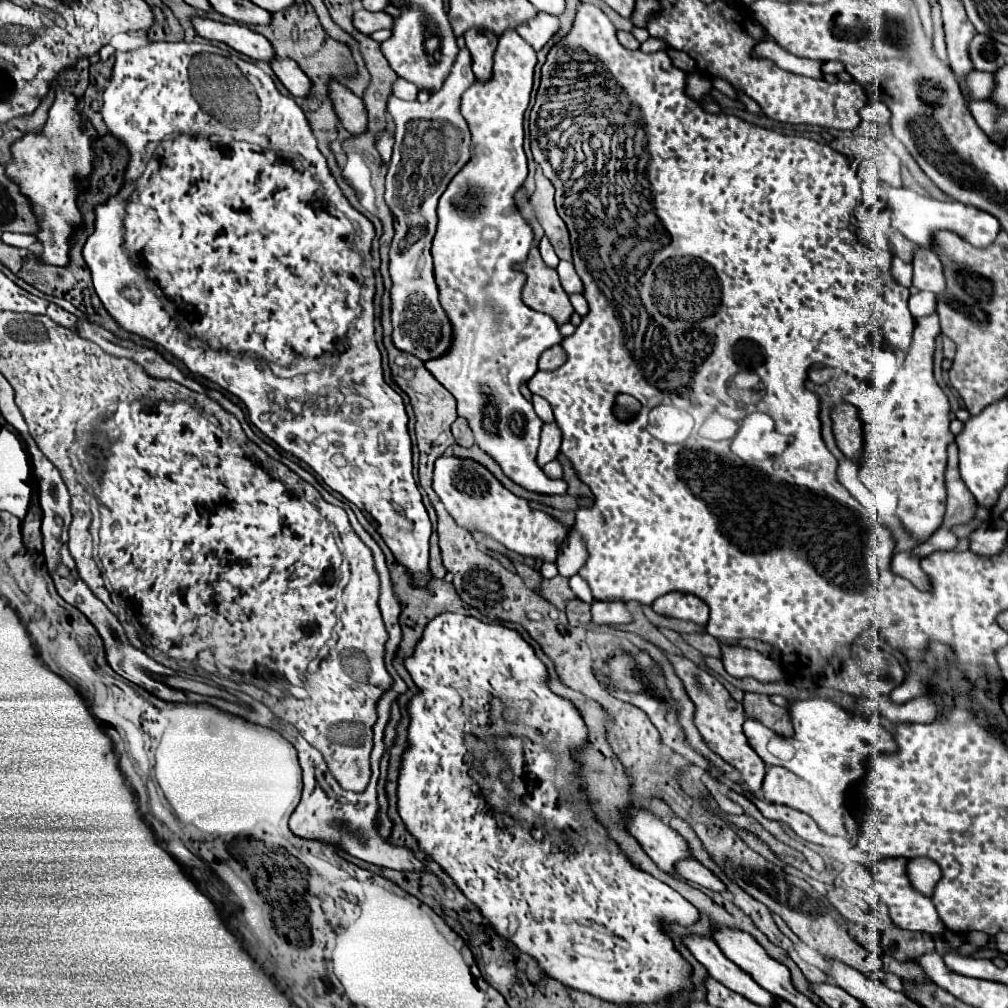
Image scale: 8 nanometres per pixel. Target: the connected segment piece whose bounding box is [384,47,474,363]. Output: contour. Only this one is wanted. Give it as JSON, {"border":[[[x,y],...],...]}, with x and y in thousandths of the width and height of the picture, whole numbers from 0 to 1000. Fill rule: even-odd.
{"border":[[[462,47],[455,50],[450,64],[454,68],[446,70],[440,78],[438,96],[437,90],[433,90],[425,102],[413,102],[415,86],[401,78],[391,80],[393,96],[385,96],[385,112],[393,124],[393,142],[383,172],[381,191],[383,203],[391,215],[391,235],[385,249],[385,269],[389,275],[389,340],[395,348],[407,350],[421,360],[438,354],[448,342],[448,320],[435,297],[427,241],[435,221],[435,197],[442,189],[448,176],[462,164],[462,158],[466,158],[466,130],[454,110],[458,90],[462,90],[462,86],[470,80],[468,57]]]}

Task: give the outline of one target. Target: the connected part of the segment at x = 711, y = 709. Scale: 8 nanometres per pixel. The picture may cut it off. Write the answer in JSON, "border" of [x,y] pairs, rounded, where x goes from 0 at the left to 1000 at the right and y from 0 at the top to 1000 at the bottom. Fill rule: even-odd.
{"border":[[[661,648],[661,652],[663,652],[663,656],[667,658],[667,662],[669,662],[673,674],[677,676],[681,689],[685,691],[685,695],[687,695],[688,701],[690,701],[690,703],[688,703],[688,719],[690,719],[690,723],[694,725],[698,737],[700,737],[708,747],[712,747],[712,733],[720,733],[720,731],[728,733],[730,729],[726,727],[726,723],[736,723],[736,719],[738,719],[738,715],[740,715],[738,701],[724,691],[724,688],[718,684],[718,680],[714,680],[714,678],[712,678],[706,670],[702,670],[698,664],[690,662],[685,654],[681,654],[681,652],[677,652],[677,650],[669,650],[669,648]]]}

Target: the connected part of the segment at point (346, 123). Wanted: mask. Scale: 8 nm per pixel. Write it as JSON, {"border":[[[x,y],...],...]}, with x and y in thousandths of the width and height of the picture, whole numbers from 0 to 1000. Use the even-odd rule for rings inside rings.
{"border":[[[327,78],[327,100],[329,106],[345,132],[355,132],[363,128],[363,108],[357,96],[353,96],[345,86],[341,86],[335,78]]]}

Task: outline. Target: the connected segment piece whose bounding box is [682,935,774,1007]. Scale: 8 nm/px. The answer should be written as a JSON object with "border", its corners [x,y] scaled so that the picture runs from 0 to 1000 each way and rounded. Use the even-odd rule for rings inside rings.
{"border":[[[679,928],[677,936],[702,961],[704,969],[708,969],[710,973],[714,973],[716,977],[734,985],[736,989],[740,989],[750,997],[768,999],[768,989],[760,981],[752,979],[752,975],[748,975],[744,967],[740,967],[734,959],[728,959],[728,955],[724,955],[724,951],[716,947],[712,938],[704,930]]]}

